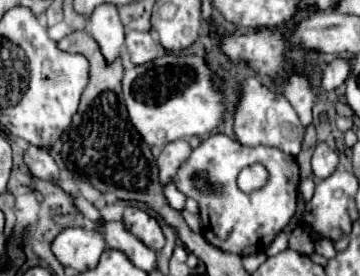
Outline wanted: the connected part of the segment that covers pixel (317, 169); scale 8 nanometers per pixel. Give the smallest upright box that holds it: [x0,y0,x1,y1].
[311,143,339,179]

